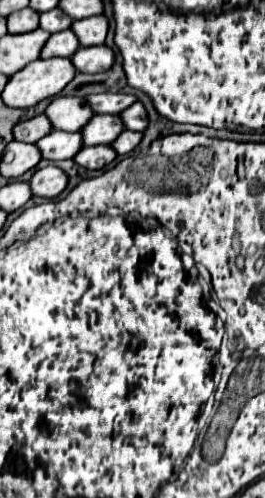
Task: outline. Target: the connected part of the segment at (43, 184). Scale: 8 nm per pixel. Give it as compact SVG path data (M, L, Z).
M48 165L44 169L38 169L34 173L34 177L30 179L30 185L32 185L32 191L34 195L40 195L40 197L58 197L66 185L68 185L68 173L54 167L54 165Z

